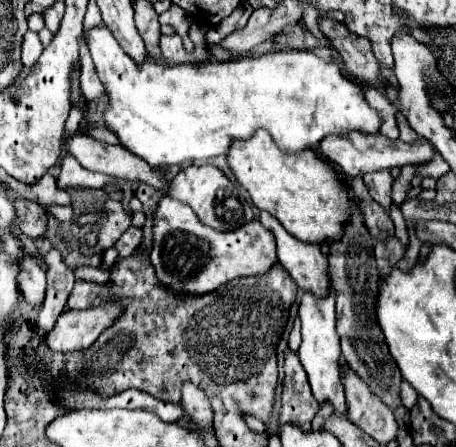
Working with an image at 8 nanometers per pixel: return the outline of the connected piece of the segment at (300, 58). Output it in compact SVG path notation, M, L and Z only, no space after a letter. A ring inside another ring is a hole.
M98 25L87 33L87 45L108 93L108 107L102 115L108 129L118 137L124 149L156 169L226 155L232 139L248 139L256 129L266 129L274 143L290 153L316 147L324 135L346 131L378 133L380 129L380 115L366 103L364 87L342 75L334 61L324 61L310 51L272 51L230 61L212 59L204 65L160 65L146 59L140 65L122 51L106 25Z

